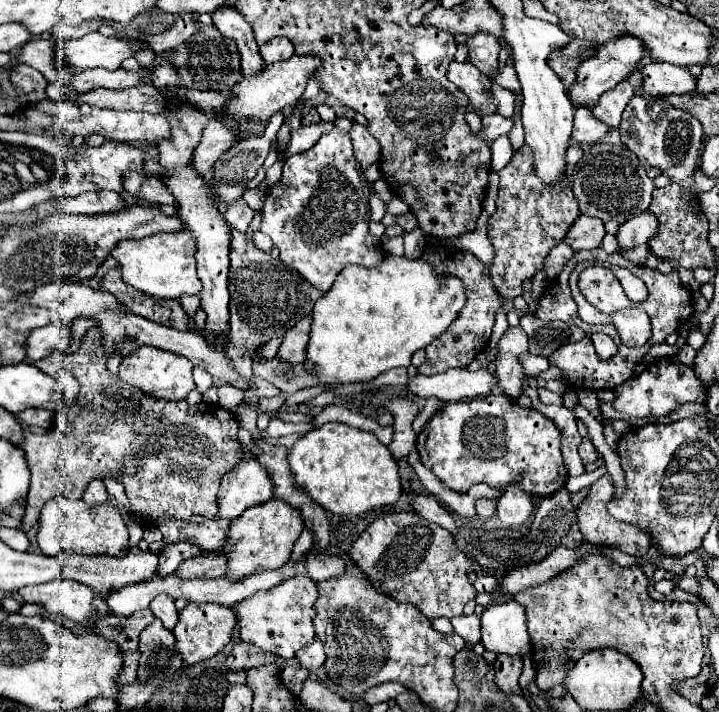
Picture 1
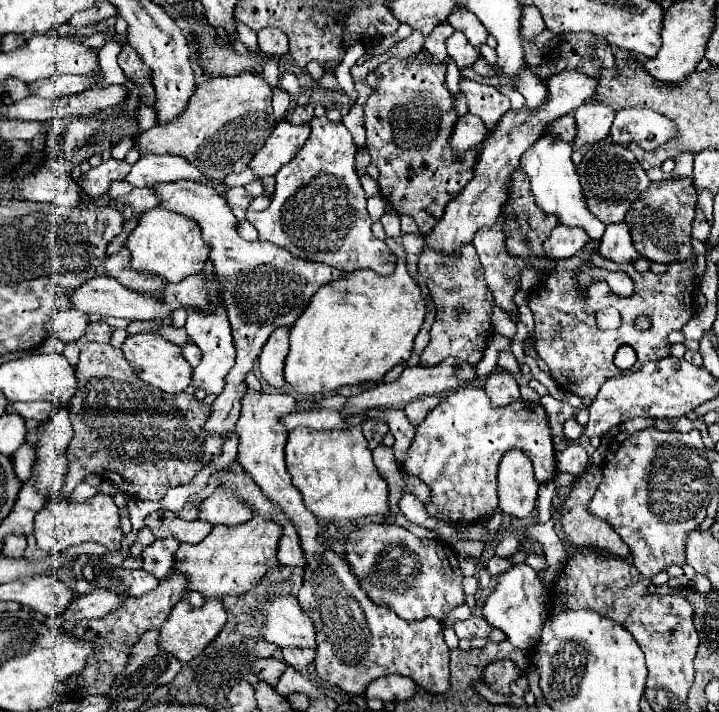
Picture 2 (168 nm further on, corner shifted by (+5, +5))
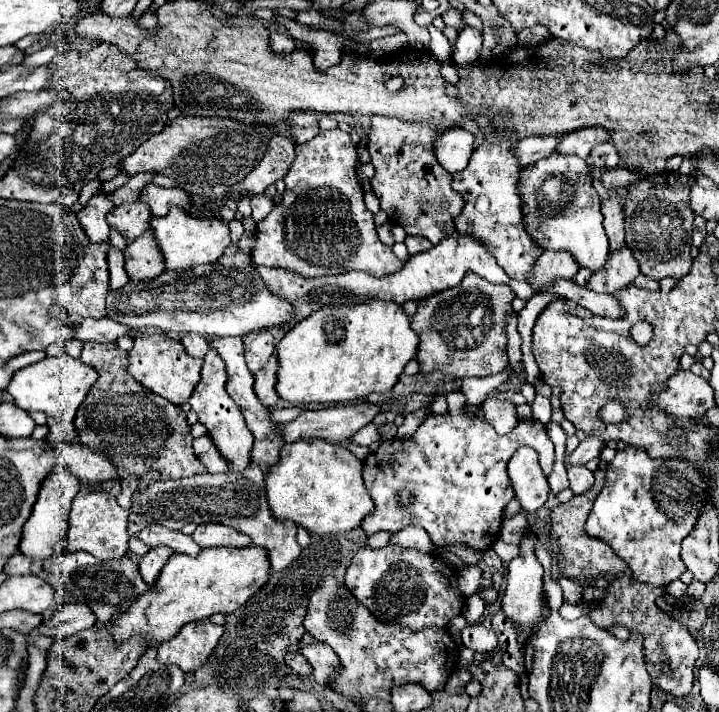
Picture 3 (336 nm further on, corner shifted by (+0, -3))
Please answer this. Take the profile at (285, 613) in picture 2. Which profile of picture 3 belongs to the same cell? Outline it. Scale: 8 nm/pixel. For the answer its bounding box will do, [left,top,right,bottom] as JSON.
[299,640,339,684]

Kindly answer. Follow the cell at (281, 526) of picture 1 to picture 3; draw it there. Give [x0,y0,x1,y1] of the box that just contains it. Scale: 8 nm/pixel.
[113,544,271,644]

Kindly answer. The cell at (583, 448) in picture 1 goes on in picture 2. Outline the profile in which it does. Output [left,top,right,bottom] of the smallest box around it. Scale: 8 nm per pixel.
[556,444,588,476]

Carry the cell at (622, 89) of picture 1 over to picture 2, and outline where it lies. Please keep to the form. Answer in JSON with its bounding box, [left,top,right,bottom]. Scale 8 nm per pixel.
[576,102,614,146]

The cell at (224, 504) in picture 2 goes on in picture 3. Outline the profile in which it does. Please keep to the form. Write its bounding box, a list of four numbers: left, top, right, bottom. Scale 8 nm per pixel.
[193,524,251,548]

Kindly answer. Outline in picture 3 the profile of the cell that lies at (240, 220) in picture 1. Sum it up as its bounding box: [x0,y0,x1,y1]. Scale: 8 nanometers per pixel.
[249,194,273,222]

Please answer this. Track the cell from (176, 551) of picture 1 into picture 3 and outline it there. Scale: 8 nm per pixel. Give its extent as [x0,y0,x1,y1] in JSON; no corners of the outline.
[139,546,173,586]

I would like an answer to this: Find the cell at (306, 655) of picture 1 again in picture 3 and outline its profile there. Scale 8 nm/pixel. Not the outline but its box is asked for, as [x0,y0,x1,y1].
[285,652,311,676]

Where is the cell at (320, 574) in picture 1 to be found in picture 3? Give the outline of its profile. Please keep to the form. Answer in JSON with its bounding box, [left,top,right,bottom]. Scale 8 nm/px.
[129,464,301,570]

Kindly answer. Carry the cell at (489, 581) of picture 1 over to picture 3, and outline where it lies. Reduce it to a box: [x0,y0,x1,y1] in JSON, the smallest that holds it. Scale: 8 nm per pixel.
[463,592,485,622]

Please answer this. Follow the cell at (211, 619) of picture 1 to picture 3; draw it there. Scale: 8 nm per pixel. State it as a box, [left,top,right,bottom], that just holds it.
[157,620,225,672]

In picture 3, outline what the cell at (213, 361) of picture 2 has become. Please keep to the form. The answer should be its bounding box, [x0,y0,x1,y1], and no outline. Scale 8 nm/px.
[189,348,253,470]

